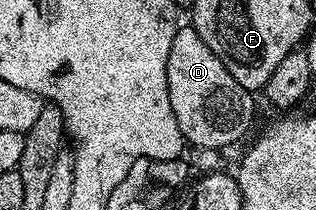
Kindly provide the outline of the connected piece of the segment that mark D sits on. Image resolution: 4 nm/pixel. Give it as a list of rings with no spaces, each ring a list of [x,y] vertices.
[[[191,26],[177,27],[170,58],[166,58],[166,86],[170,94],[170,110],[178,118],[185,141],[196,148],[224,148],[240,140],[248,132],[256,116],[256,100],[249,89],[243,88],[222,66],[222,58],[202,42]]]

